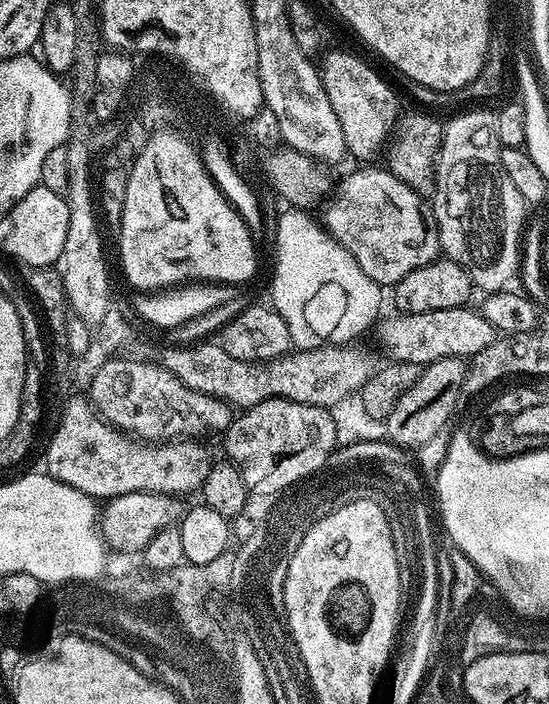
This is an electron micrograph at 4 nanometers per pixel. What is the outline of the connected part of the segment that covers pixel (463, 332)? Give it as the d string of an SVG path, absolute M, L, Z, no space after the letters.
M465 306L450 310L430 310L426 314L392 314L389 320L379 321L380 344L392 355L389 357L393 361L414 362L421 366L447 356L474 357L493 342L494 329L479 311L472 309L471 312L470 309L471 307Z

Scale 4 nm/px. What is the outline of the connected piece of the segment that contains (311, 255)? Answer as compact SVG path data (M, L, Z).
M286 210L276 224L276 269L272 272L271 307L286 322L290 338L297 349L325 348L328 344L347 345L368 327L377 323L380 312L381 285L374 283L354 262L354 258L324 227L304 210Z

